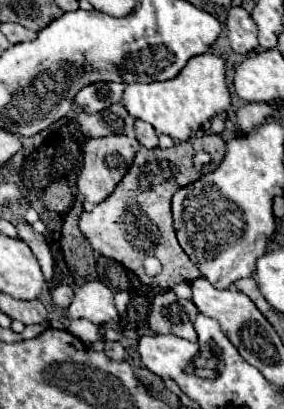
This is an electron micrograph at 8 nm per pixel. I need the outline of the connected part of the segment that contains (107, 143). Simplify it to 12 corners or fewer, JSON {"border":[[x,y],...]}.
{"border":[[89,139],[77,187],[101,203],[127,173],[139,141]]}

